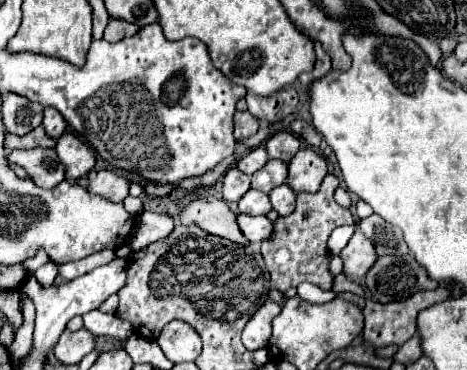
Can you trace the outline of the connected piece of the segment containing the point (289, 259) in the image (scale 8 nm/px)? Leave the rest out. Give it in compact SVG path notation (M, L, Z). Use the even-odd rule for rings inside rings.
M328 174L322 180L322 186L316 194L300 192L296 200L296 210L290 216L278 218L274 222L274 234L270 240L262 242L262 256L266 262L266 270L270 272L272 288L288 290L298 286L300 282L310 282L320 286L322 290L332 288L332 276L328 272L328 246L326 240L336 226L354 224L354 216L348 208L336 204L334 190L338 186L338 178Z

